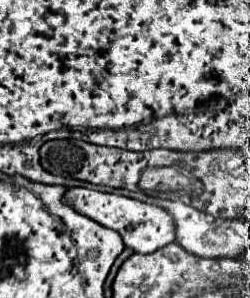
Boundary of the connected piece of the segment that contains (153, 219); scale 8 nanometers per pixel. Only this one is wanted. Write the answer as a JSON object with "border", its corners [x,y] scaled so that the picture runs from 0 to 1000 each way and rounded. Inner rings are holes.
{"border":[[[280,628],[256,648],[248,668],[304,715],[344,721],[344,728],[376,735],[384,748],[480,782],[480,795],[496,809],[496,829],[520,829],[536,849],[616,849],[616,842],[632,842],[656,822],[696,809],[688,735],[656,701],[640,701],[624,688],[592,688],[592,681],[512,668],[512,661],[488,661],[488,654],[368,641],[368,634],[344,634],[344,628]]]}

